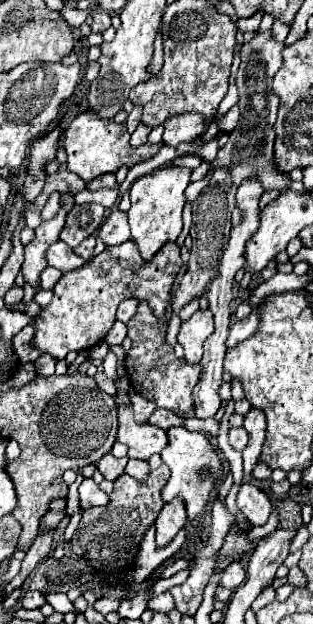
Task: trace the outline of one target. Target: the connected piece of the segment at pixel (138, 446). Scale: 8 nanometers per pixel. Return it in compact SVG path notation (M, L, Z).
M128 377L118 379L116 383L120 395L116 397L118 403L118 441L128 445L128 457L130 459L148 459L154 453L160 453L168 445L168 435L164 429L156 425L138 425L134 421L134 415L130 411L130 399L128 399L128 389L130 381Z

